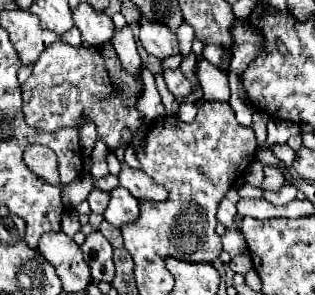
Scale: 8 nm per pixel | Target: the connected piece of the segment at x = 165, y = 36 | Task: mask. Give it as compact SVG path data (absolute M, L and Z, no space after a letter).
M141 20L141 34L139 34L139 40L143 44L143 48L157 56L159 60L165 60L169 56L175 56L179 54L179 44L177 44L177 38L175 34L159 24L159 22L149 22L149 20Z

